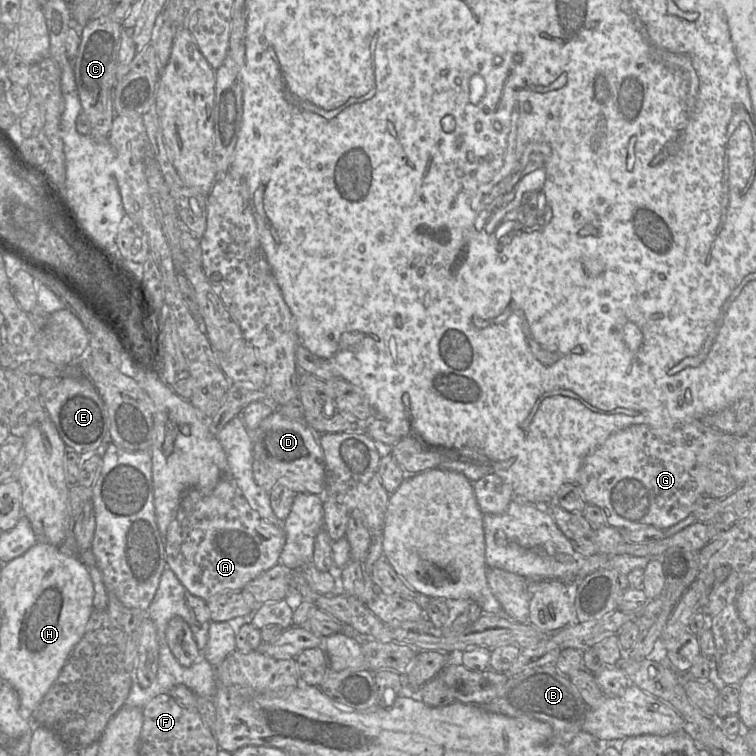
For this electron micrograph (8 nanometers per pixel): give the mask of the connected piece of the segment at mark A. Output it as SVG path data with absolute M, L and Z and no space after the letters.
M229 473L212 490L187 491L182 496L164 537L167 565L191 594L206 601L223 592L241 591L250 581L271 569L279 562L285 542L282 522L271 524L252 509Z

